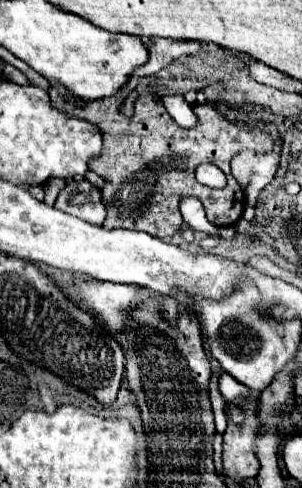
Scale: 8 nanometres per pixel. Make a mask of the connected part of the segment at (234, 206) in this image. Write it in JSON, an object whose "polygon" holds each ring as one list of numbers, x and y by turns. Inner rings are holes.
{"polygon":[[142,95,136,103,134,103,134,115,132,117,124,117,120,111,110,111,112,107,108,107,106,117,98,123,102,137,104,137,104,147,100,157,90,161,90,171,98,173,104,179,104,187,102,187,102,203,106,205,106,221,104,227,106,229,136,229,136,231,146,231,154,237,166,239,172,237,176,231,182,229,182,215,180,215,180,201,184,197,196,197,202,201,204,209,206,209,206,217,212,225,216,227,228,227,234,225,244,211,244,191,240,187,240,183,232,177,230,173,230,161,234,155,238,155,242,149,254,149,258,153,266,153,272,151,274,143,268,135,258,133,258,131,246,131,240,125,234,125,230,121,226,121,224,117,220,117,214,109,214,101,208,101,204,105,204,117,200,119,200,123,192,129,182,129,180,125,176,125,176,121,168,115,168,111,164,109,162,101,158,97,152,95],[200,163,214,163,216,167,220,167,226,177,228,177,228,185,224,189,210,189,200,185,194,179,194,171]]}

